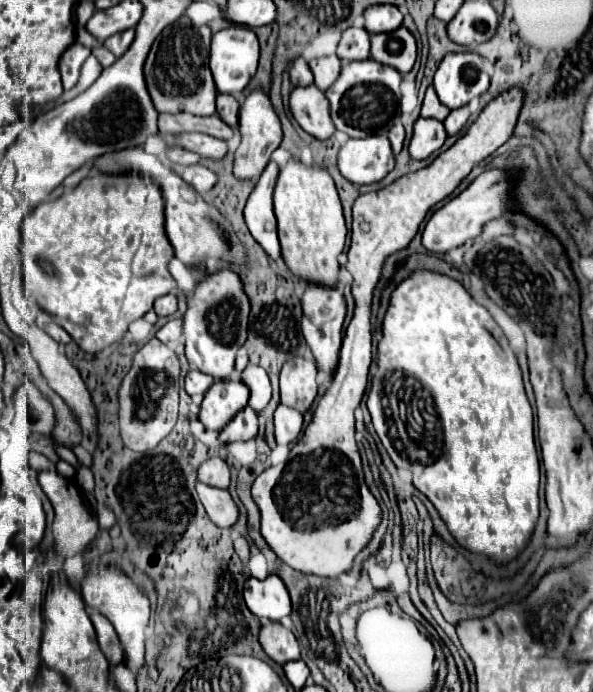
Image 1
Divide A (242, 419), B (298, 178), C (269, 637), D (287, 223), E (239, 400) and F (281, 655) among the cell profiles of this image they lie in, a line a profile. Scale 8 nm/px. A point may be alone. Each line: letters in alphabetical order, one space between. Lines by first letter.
A
B D
C F
E

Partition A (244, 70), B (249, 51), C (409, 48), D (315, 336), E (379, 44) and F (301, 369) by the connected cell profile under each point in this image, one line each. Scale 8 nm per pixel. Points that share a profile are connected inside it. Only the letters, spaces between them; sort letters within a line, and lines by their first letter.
A B
C E
D
F

